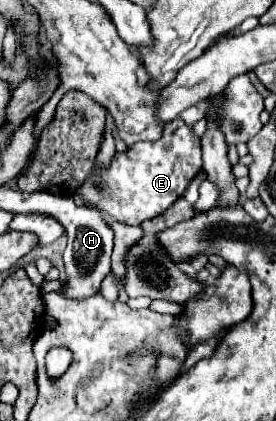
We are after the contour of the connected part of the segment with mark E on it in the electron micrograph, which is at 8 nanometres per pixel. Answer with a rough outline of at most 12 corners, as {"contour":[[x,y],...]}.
{"contour":[[182,118],[136,142],[76,190],[138,226],[202,168]]}

